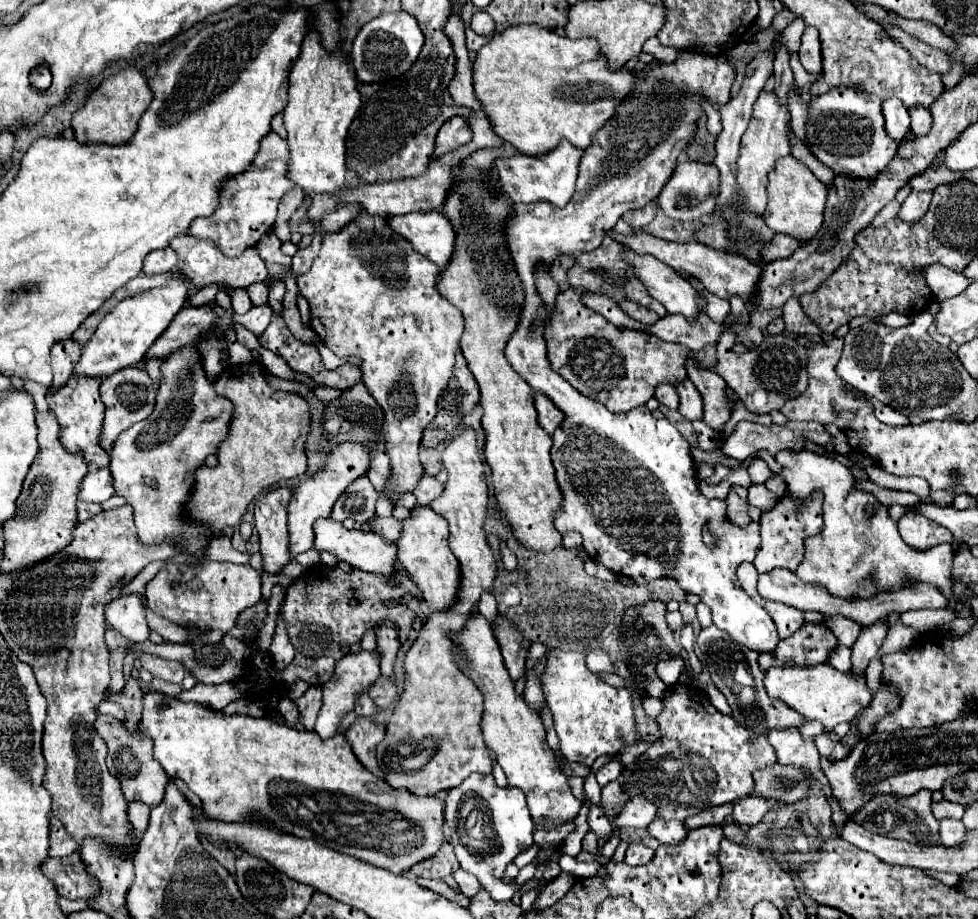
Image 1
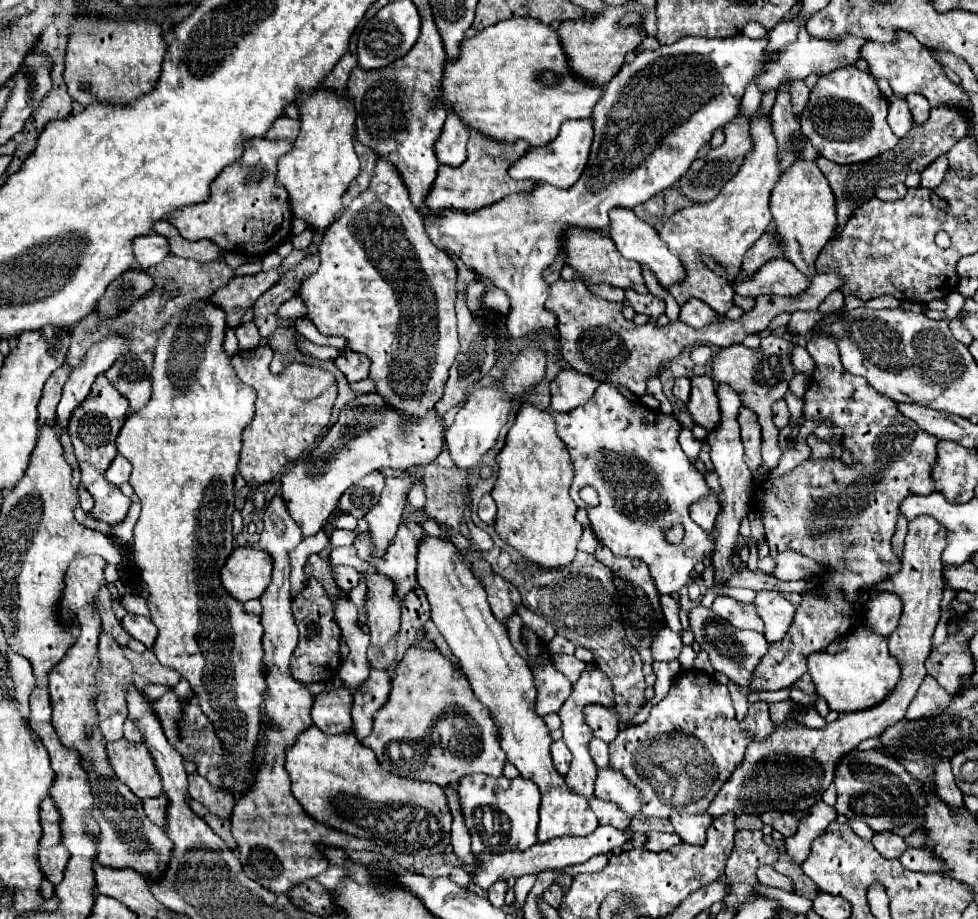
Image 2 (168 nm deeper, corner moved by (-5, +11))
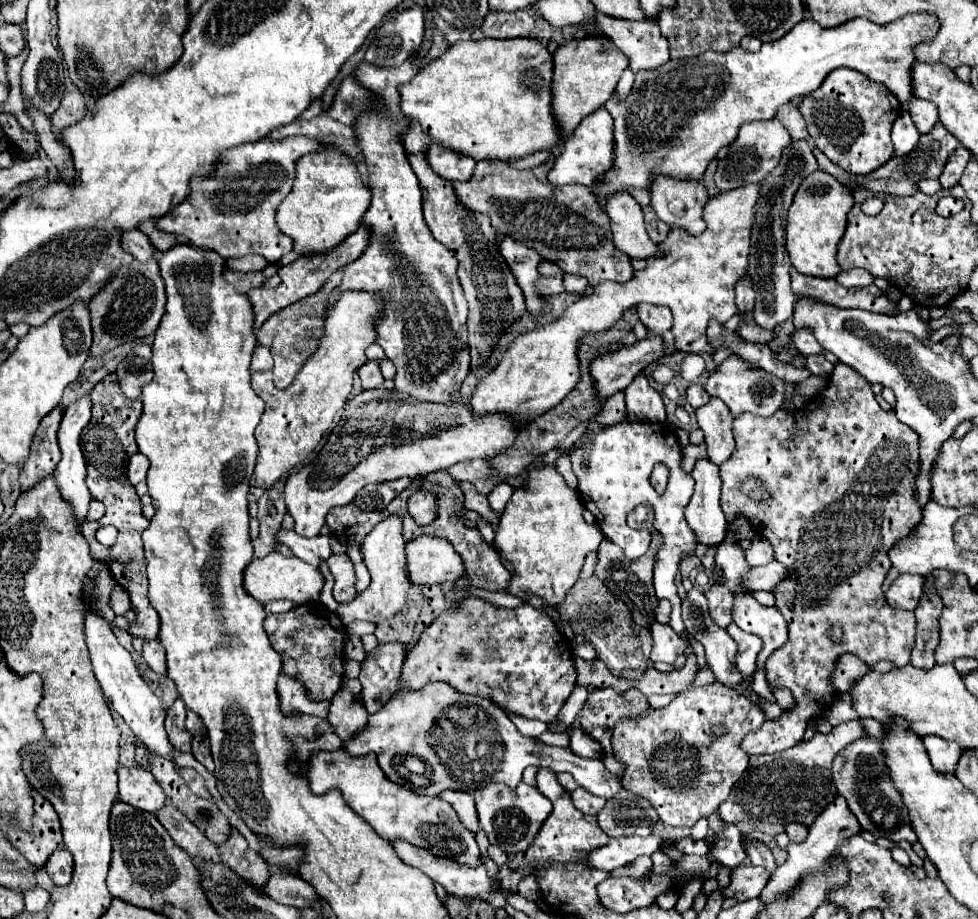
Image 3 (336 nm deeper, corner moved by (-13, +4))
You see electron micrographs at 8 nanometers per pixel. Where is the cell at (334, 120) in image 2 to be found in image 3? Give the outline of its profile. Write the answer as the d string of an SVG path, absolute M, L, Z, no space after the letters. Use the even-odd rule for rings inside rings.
M325 144L319 152L303 156L295 170L297 178L291 194L287 194L277 208L277 224L281 232L293 238L297 254L327 252L359 228L359 220L367 210L371 192L361 182L355 162L331 144Z

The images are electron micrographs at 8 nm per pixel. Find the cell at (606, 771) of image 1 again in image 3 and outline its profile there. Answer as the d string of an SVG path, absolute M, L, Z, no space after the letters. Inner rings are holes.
M567 728L571 740L569 740L569 748L579 756L579 758L587 758L587 760L601 760L603 758L603 750L601 746L591 740L591 736L587 736L581 728Z

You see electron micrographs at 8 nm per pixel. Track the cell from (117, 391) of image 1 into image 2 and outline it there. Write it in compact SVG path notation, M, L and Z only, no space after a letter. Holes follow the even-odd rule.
M143 351L143 353L123 353L111 369L107 369L105 377L109 383L129 399L131 411L141 409L147 405L147 399L151 397L151 375L153 369L153 353Z

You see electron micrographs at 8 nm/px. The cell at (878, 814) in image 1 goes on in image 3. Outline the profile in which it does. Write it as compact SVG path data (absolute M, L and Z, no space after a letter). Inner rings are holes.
M855 740L851 748L839 752L833 764L833 782L837 786L837 792L847 800L847 806L859 820L861 828L871 832L875 838L883 836L889 840L907 840L911 844L917 840L901 792L895 788L895 782L889 776L889 768L885 764L885 754L879 740Z

